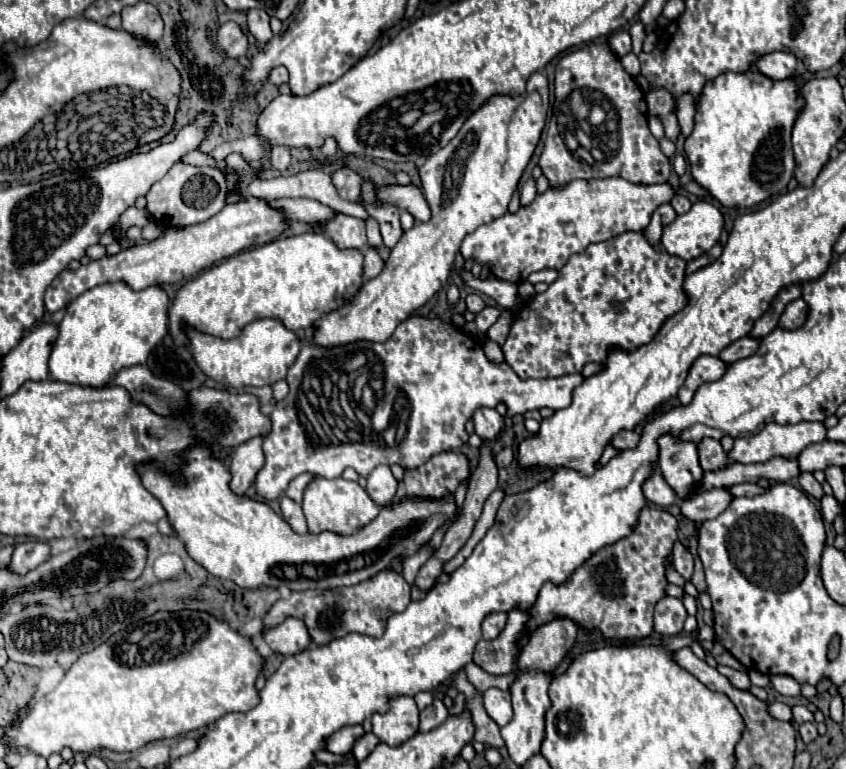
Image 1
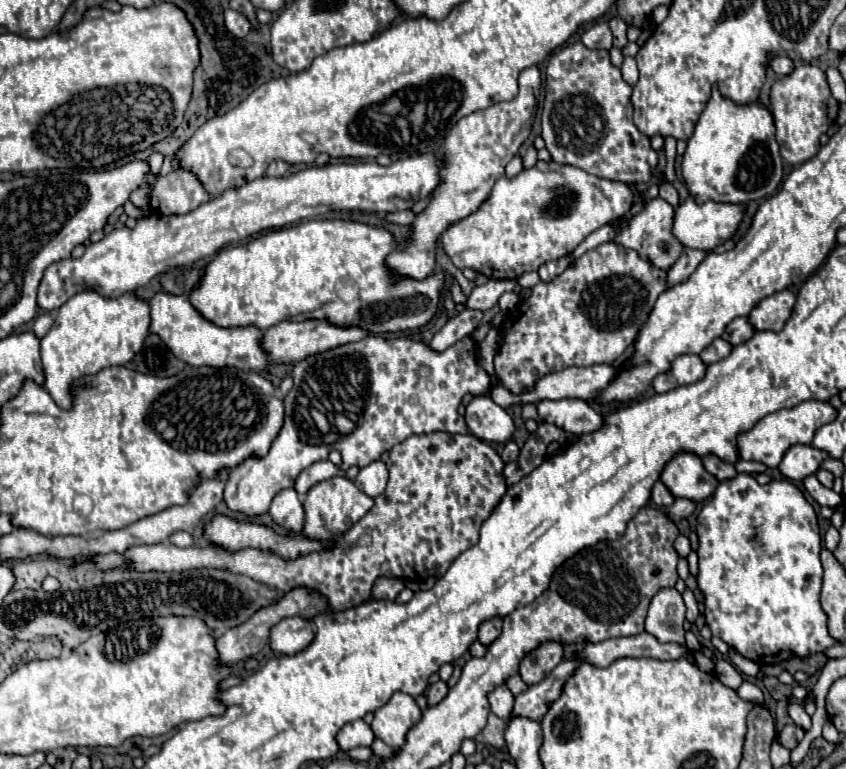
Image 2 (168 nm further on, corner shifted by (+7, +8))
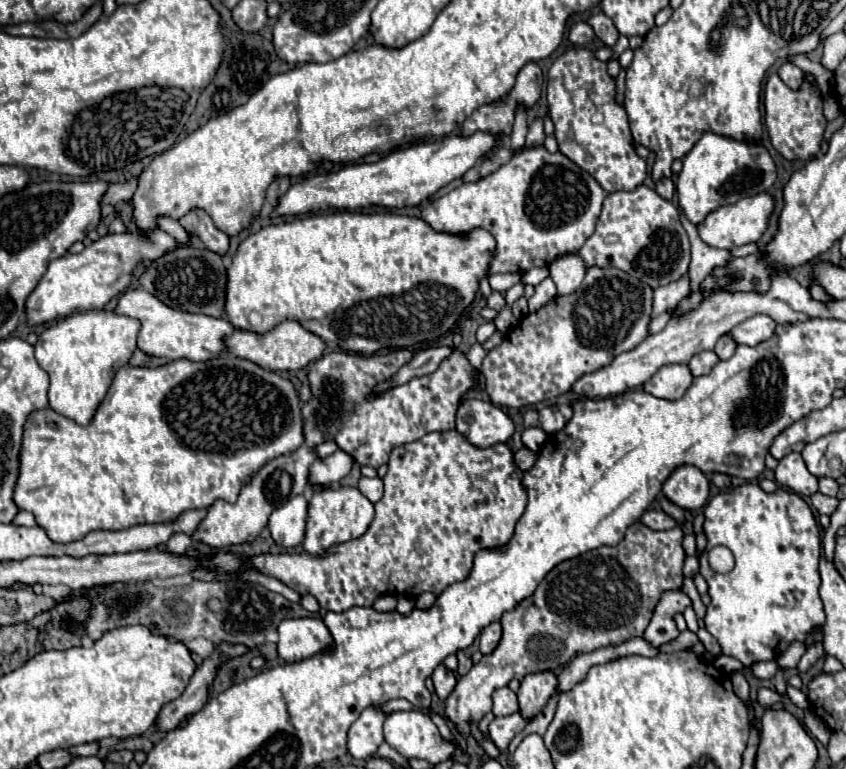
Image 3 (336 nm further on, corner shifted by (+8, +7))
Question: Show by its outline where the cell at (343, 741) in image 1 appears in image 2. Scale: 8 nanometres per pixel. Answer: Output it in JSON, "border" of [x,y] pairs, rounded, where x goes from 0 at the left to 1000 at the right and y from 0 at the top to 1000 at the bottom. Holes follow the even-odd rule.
{"border":[[[430,936],[411,939],[400,954],[400,967],[407,978],[423,973],[423,970],[440,970],[440,965],[442,965],[442,952],[437,941],[433,941]]]}

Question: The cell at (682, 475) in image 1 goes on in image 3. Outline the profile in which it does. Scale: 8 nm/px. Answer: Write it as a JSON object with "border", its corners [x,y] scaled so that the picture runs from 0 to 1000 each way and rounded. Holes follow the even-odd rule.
{"border":[[[822,605],[800,607],[784,628],[784,644],[807,662],[829,662],[838,649],[838,623]]]}

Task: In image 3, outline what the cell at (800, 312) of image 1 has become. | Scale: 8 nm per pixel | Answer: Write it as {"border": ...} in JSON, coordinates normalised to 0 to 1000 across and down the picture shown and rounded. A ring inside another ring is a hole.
{"border":[[[892,410],[874,423],[869,423],[862,436],[874,446],[874,449],[895,449],[904,441],[911,441],[911,436],[916,436],[916,415],[911,415],[909,410]]]}

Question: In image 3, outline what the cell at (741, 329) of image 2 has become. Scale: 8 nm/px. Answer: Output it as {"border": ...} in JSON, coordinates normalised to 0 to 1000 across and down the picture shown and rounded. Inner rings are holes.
{"border":[[[855,436],[850,443],[848,443],[848,449],[845,449],[845,459],[850,462],[850,467],[862,467],[866,459],[869,459],[869,454],[871,454],[871,446],[862,438],[862,436]]]}

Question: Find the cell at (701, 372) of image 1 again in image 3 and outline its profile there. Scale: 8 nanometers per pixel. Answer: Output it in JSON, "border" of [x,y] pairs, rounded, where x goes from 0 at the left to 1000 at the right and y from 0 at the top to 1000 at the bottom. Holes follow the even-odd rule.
{"border":[[[784,475],[762,501],[760,506],[781,519],[805,519],[817,503],[819,488],[814,475]]]}

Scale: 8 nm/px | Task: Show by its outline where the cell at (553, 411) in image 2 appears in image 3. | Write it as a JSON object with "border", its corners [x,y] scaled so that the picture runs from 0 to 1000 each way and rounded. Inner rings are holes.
{"border":[[[656,524],[637,529],[637,550],[639,558],[649,566],[656,566],[656,560],[663,560],[670,553],[670,545],[675,545],[675,527],[673,524]]]}

